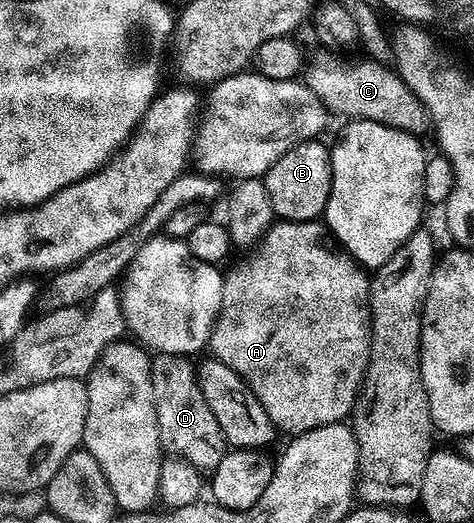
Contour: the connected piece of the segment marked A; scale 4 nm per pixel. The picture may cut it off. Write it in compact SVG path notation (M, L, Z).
M319 220L314 222L276 221L251 256L252 258L244 266L226 271L223 280L223 303L219 309L215 329L211 332L209 350L215 353L212 355L218 361L233 368L233 372L237 372L247 381L247 385L251 387L257 400L261 400L265 412L269 412L272 424L280 431L288 430L288 435L298 436L334 422L343 422L346 414L348 417L354 411L356 402L359 401L359 392L363 389L363 378L367 374L367 362L371 359L371 278L368 271L350 254L332 245L326 225Z

